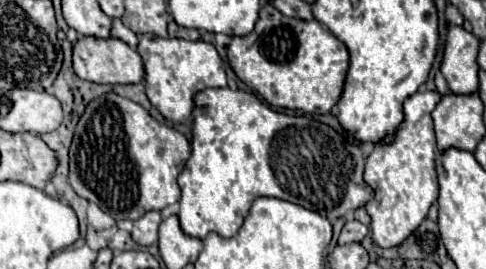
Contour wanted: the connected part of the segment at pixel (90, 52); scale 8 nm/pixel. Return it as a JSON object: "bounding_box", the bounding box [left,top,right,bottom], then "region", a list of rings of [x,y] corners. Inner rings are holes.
{"bounding_box":[72,37,144,83],"region":[[[80,37],[74,43],[74,55],[72,55],[74,71],[80,79],[92,81],[92,83],[138,83],[144,77],[144,67],[140,55],[128,47],[122,39],[116,37]]]}

